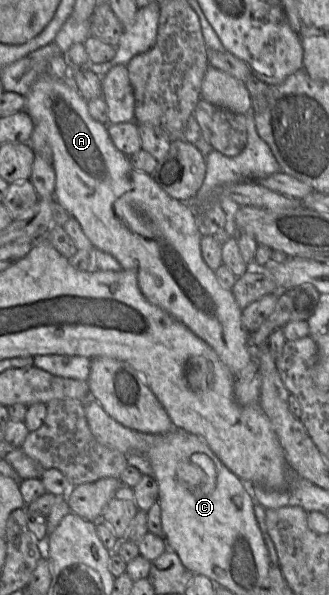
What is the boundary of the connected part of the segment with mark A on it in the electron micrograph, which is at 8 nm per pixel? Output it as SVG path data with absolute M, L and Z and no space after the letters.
M43 74L34 83L29 93L25 96L26 104L24 111L33 120L37 127L48 140L53 153L53 169L55 172L54 200L58 202L71 217L74 217L95 249L99 249L112 255L121 265L122 269L134 270L138 279L138 286L144 297L152 304L160 307L166 313L184 324L192 333L208 344L218 355L222 363L236 376L254 359L252 346L249 344L250 334L242 326L242 309L236 302L231 290L227 290L219 283L216 273L204 262L200 249L200 235L197 227L195 210L186 202L169 197L154 181L153 176L135 170L129 157L119 151L113 144L107 125L95 121L88 113L88 101L84 99L71 82L65 79L56 79Z

